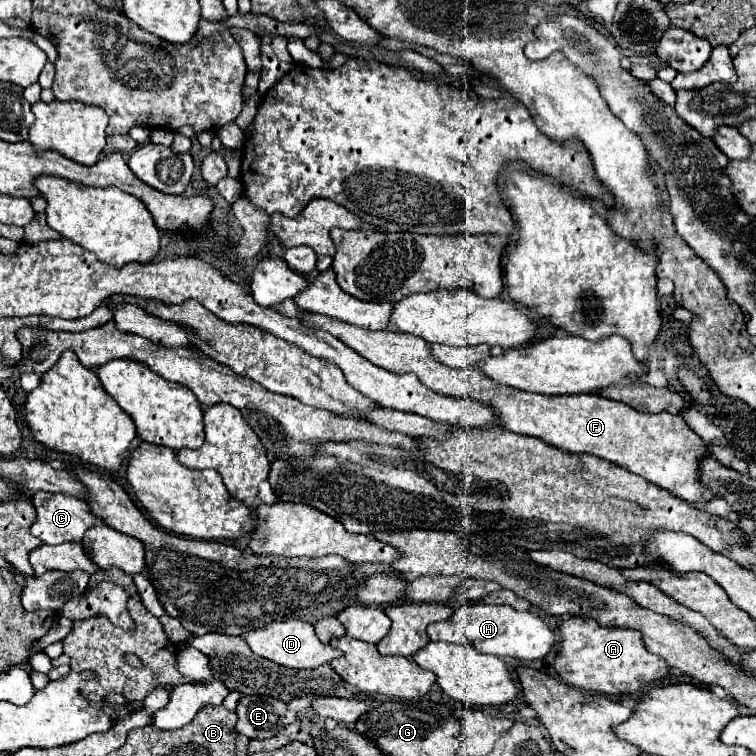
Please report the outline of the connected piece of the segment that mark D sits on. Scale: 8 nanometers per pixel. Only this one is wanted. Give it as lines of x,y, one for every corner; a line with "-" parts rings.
284,620
284,622
274,622
268,624
266,628
254,630
246,636
248,646
252,648
254,654
268,658
280,666
286,668
296,668
296,670
308,670
308,668
320,668
328,664
334,658
340,658
340,650
332,648
330,644
322,644
314,632
314,626
302,620

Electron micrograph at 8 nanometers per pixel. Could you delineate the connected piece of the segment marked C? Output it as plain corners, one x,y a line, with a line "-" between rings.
36,492
36,496
32,496
32,504
36,506
38,518
30,532
44,544
82,540
86,530
102,522
92,514
90,504
82,498

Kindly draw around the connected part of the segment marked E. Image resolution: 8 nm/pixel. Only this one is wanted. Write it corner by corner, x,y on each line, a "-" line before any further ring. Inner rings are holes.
242,696
236,708
236,730
248,738
272,738
298,716
272,696

